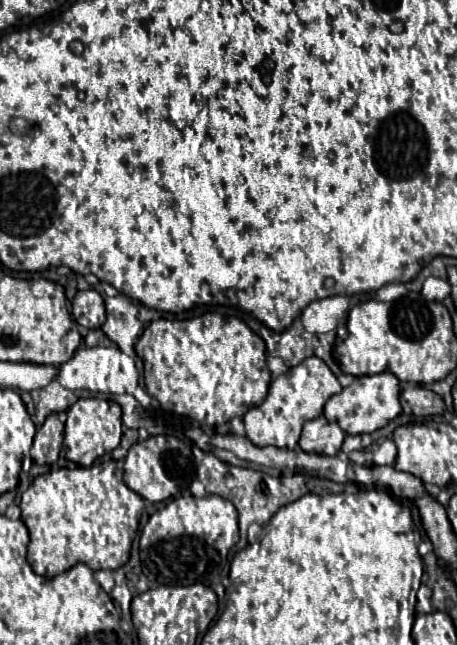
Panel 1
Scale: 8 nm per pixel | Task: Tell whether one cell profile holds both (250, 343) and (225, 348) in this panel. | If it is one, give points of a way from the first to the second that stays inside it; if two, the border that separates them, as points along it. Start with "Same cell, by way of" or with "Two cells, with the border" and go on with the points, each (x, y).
Same cell, by way of (243, 338)

